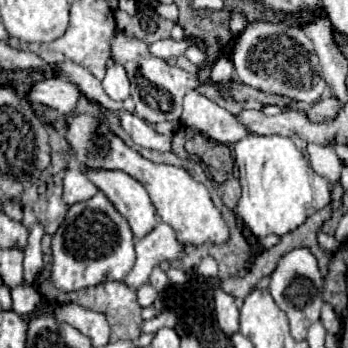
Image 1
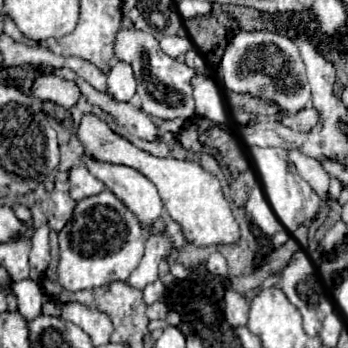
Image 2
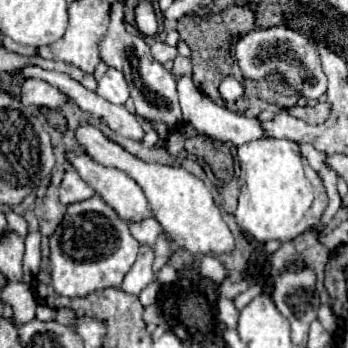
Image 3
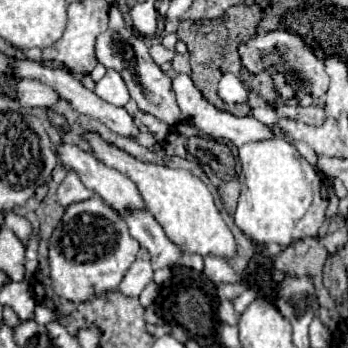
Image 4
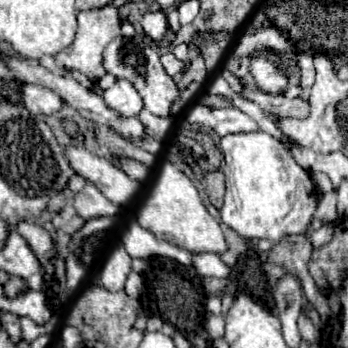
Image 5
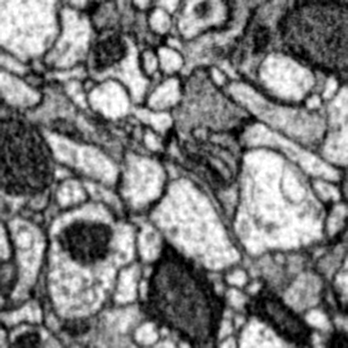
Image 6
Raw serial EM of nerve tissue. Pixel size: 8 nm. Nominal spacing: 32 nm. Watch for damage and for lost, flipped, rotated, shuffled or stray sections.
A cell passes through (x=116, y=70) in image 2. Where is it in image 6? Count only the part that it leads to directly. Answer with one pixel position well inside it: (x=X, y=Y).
(x=110, y=99)

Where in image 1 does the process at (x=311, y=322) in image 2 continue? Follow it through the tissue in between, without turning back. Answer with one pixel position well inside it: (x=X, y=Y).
(x=296, y=284)

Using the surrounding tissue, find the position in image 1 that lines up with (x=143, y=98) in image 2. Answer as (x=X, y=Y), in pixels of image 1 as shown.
(x=136, y=102)

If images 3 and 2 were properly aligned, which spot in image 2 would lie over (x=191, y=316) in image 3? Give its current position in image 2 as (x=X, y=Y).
(x=197, y=313)

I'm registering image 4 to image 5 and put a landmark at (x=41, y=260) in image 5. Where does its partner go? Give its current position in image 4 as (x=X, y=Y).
(x=25, y=251)

